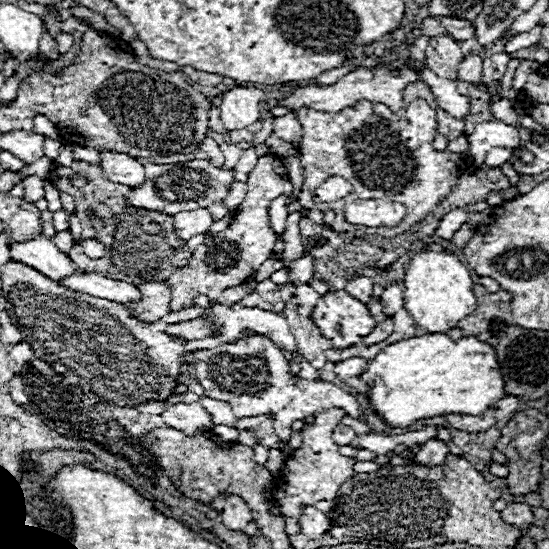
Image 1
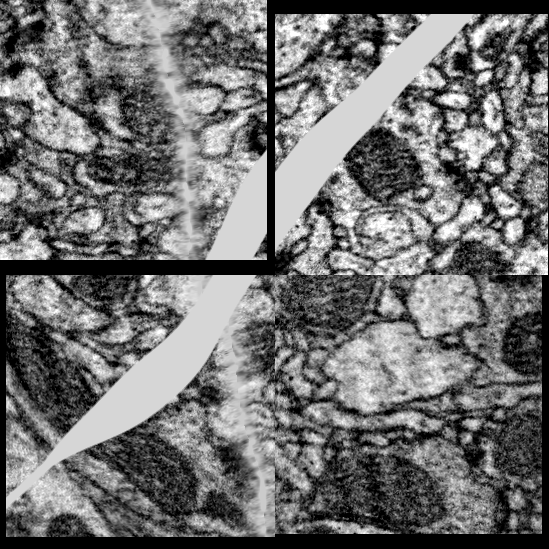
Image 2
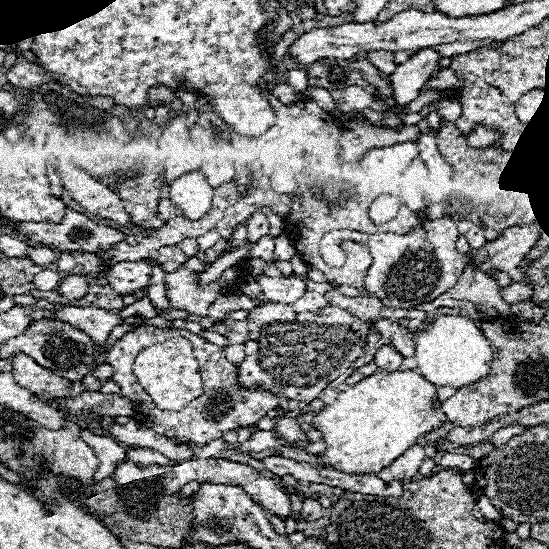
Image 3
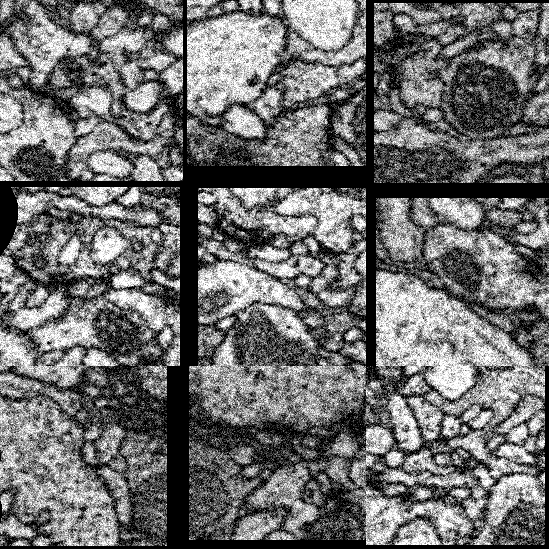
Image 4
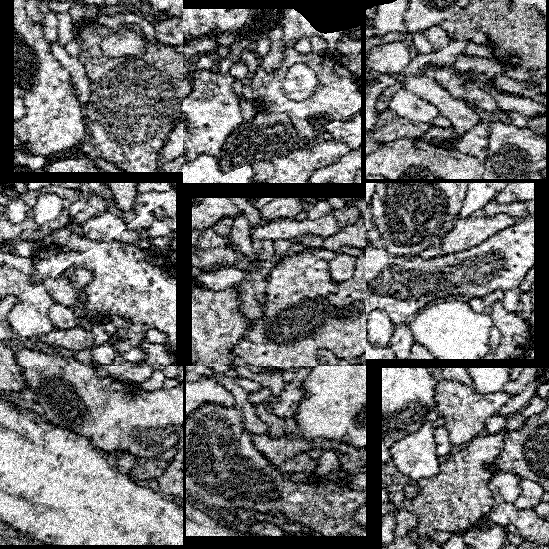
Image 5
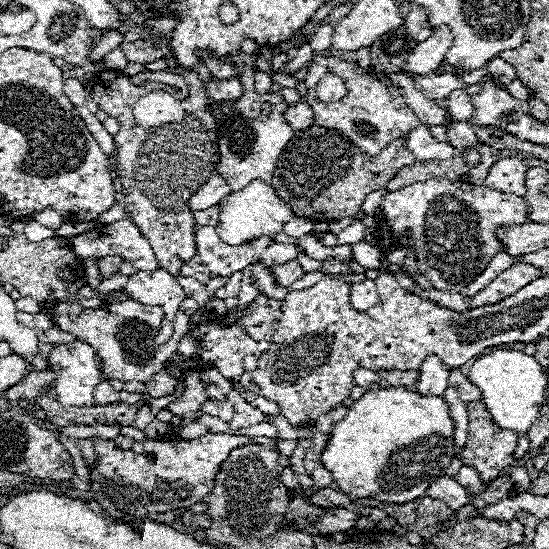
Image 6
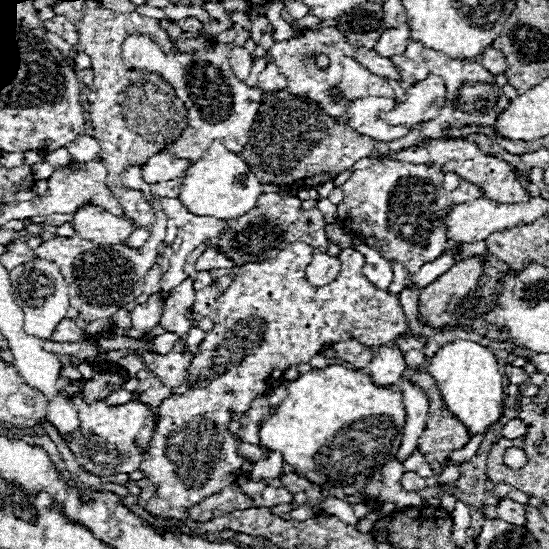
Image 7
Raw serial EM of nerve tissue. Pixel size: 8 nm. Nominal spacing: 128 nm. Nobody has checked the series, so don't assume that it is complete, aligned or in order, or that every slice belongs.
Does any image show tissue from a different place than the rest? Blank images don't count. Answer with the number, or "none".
none

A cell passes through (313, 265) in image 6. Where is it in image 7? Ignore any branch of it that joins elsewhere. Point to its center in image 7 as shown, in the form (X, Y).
(220, 185)

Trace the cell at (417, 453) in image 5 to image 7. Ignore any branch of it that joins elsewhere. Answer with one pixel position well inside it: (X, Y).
(414, 483)

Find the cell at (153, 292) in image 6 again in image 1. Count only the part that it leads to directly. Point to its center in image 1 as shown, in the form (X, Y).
(187, 225)

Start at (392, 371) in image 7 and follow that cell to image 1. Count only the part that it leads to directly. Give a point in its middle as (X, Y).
(393, 298)

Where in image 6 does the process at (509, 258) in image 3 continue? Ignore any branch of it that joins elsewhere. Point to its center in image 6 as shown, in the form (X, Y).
(509, 283)

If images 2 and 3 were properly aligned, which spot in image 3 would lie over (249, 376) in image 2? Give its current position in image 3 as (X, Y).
(216, 434)

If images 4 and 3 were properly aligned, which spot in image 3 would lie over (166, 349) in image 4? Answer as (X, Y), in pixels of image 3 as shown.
(98, 360)

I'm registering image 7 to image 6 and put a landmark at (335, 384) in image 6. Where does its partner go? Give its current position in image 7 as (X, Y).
(294, 357)

